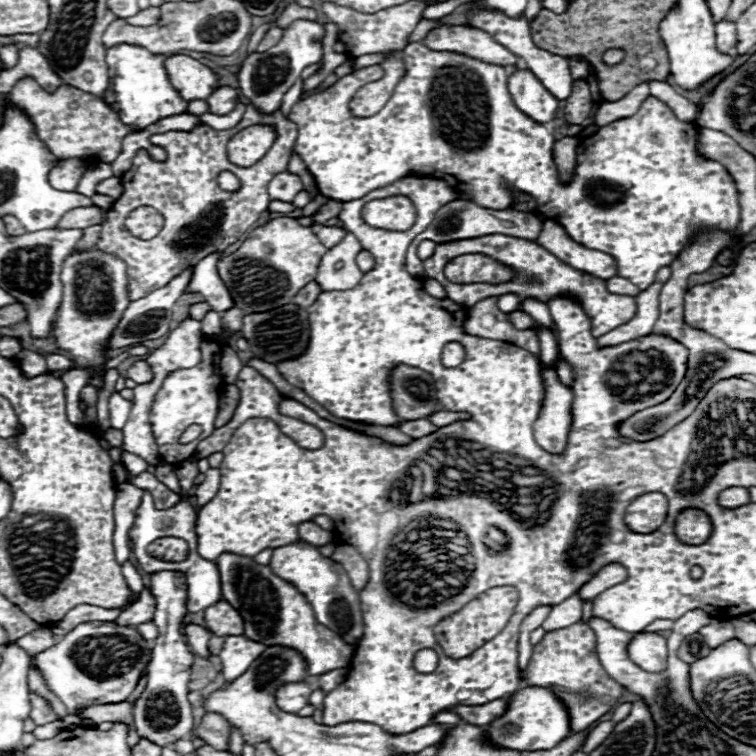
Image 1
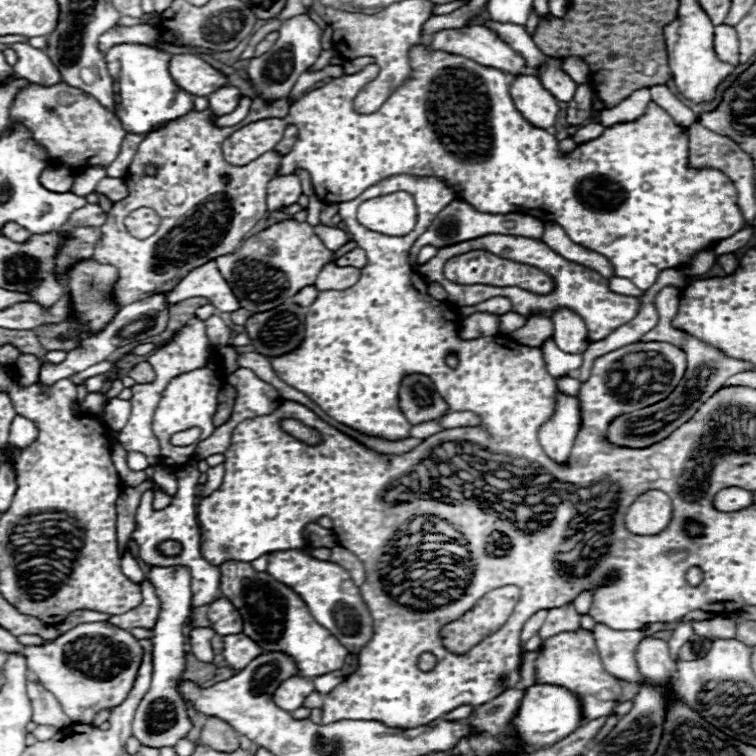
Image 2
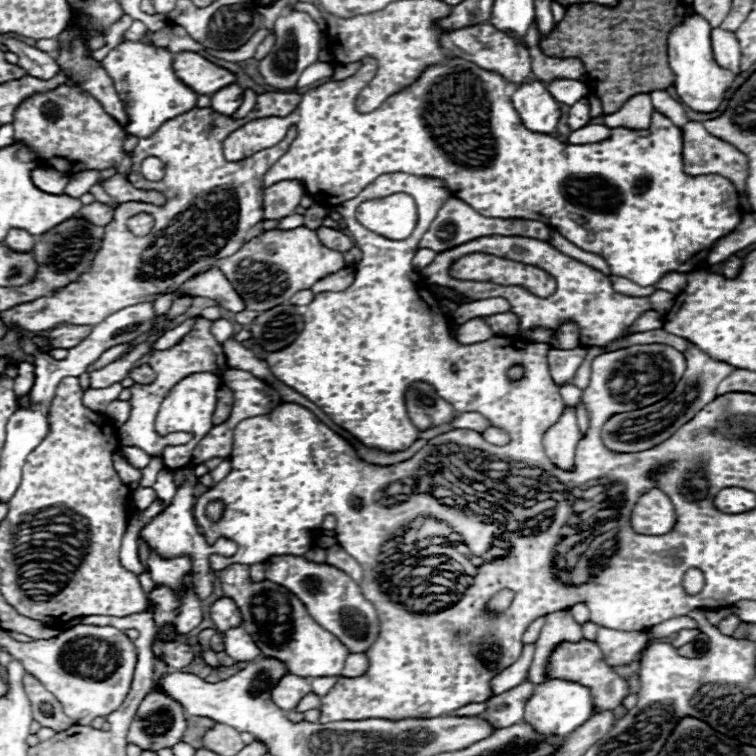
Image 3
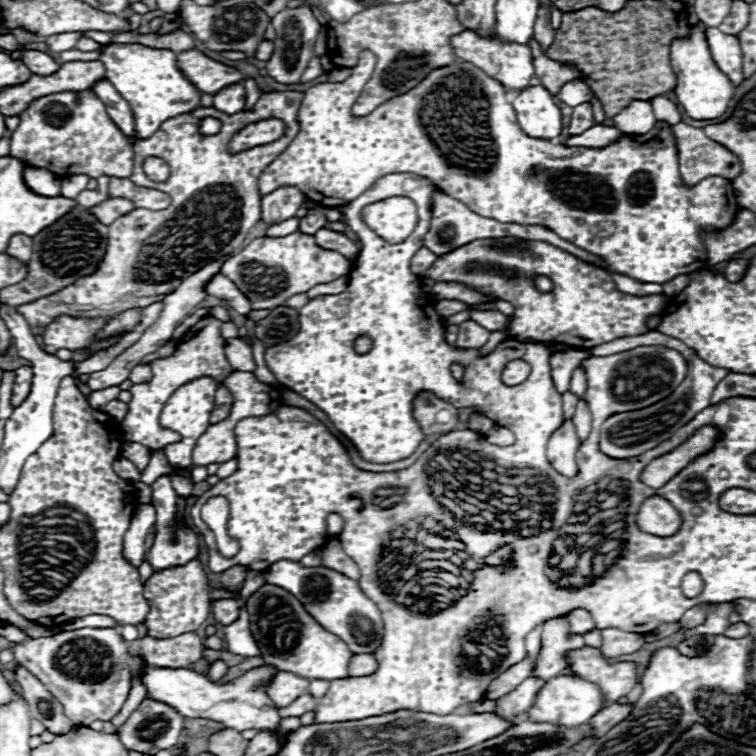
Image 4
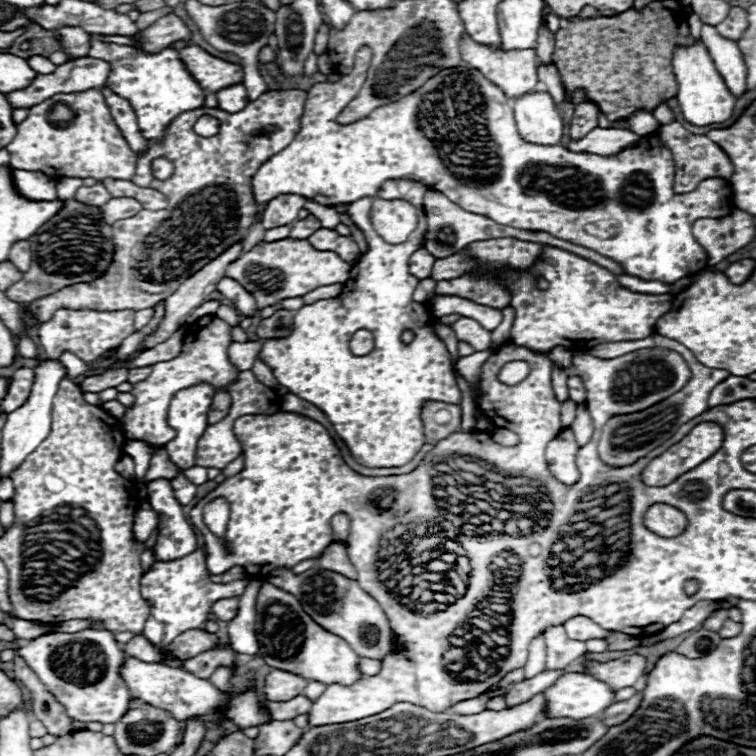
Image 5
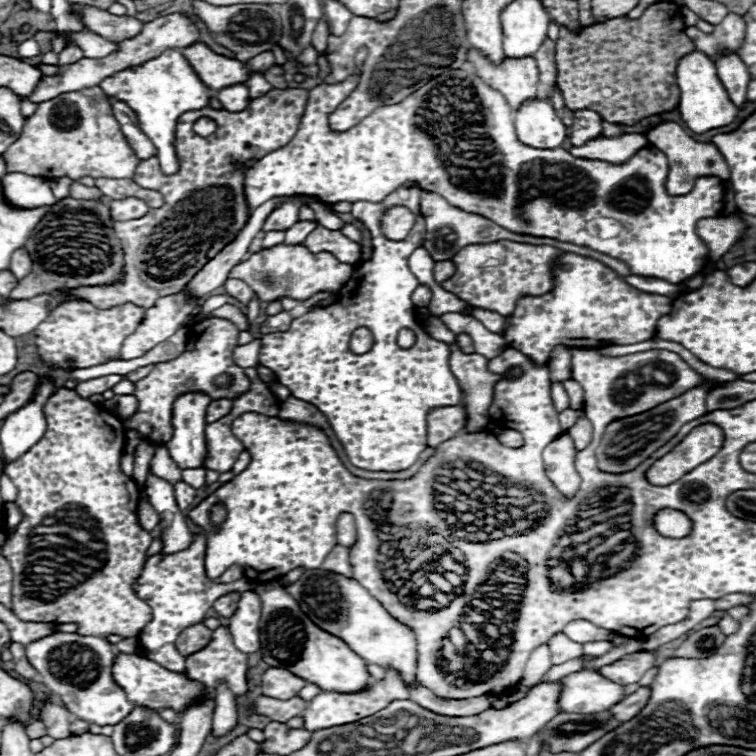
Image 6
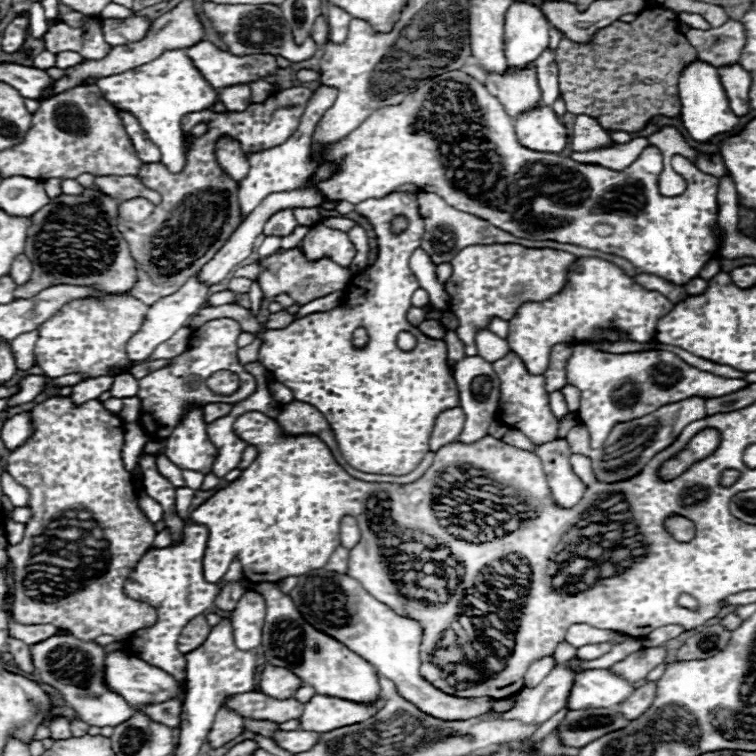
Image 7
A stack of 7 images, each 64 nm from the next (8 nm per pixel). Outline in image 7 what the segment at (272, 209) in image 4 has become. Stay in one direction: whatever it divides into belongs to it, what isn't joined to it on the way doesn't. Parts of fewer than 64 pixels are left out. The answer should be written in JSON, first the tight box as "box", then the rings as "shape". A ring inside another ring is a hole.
{"box":[264,210,296,236],"shape":[[[282,210],[278,214],[274,214],[266,224],[264,224],[264,236],[290,236],[296,230],[296,218],[292,216],[292,210]]]}

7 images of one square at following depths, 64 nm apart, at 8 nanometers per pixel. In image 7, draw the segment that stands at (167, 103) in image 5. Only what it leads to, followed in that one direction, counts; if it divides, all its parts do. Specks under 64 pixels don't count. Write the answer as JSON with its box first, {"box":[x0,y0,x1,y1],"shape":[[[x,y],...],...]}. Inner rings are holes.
{"box":[44,17,218,174],"shape":[[[87,17],[81,28],[72,28],[66,24],[54,24],[44,36],[46,50],[52,54],[74,50],[84,60],[100,60],[110,52],[110,46],[104,42],[100,21]],[[164,52],[160,58],[132,68],[122,74],[112,74],[98,80],[98,88],[114,108],[134,114],[138,124],[146,130],[148,138],[160,148],[162,164],[178,174],[186,166],[186,144],[182,132],[182,118],[190,112],[212,108],[218,102],[218,90],[210,88],[202,74],[184,52]]]}

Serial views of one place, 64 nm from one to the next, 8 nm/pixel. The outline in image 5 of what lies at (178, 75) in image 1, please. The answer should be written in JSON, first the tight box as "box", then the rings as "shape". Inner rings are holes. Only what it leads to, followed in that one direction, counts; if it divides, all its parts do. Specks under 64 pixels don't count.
{"box":[178,44,243,92],"shape":[[[196,44],[182,48],[178,54],[188,72],[208,92],[218,92],[226,86],[242,83],[243,71],[239,65],[216,58]]]}

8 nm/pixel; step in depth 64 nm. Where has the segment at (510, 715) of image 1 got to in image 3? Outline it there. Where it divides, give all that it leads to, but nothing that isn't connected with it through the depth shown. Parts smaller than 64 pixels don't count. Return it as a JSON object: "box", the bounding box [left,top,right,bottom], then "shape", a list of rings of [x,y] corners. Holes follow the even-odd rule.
{"box":[524,680,594,736],"shape":[[[546,680],[546,684],[538,684],[534,688],[534,694],[526,702],[524,720],[530,722],[540,732],[566,736],[574,732],[578,726],[582,726],[592,714],[594,714],[594,702],[590,688],[582,684],[574,684],[570,680]]]}

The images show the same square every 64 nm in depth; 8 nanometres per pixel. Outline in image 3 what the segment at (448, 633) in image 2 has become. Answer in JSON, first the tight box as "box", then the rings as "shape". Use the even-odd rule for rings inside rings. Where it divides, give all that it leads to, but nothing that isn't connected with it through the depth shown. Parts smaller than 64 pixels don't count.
{"box":[489,592,512,615],"shape":[[[500,592],[500,594],[496,594],[494,598],[489,601],[489,610],[494,615],[499,615],[506,606],[512,602],[512,592]]]}

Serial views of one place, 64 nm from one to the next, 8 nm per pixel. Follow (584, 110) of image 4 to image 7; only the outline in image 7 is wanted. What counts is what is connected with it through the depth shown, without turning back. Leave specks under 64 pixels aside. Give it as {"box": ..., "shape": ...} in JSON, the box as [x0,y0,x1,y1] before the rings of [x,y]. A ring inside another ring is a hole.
{"box":[572,114,612,152],"shape":[[[578,114],[572,130],[572,150],[574,152],[588,152],[596,148],[606,148],[612,146],[612,138],[608,132],[596,122],[596,118]]]}

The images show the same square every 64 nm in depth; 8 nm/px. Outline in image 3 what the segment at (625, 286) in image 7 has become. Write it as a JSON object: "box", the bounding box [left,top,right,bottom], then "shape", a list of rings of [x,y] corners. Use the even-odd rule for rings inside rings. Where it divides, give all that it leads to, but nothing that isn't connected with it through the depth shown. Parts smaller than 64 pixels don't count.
{"box":[422,236,654,346],"shape":[[[486,236],[482,240],[474,240],[470,244],[460,244],[454,250],[446,250],[434,258],[432,264],[422,268],[422,278],[428,284],[448,286],[462,294],[468,294],[474,300],[484,298],[506,298],[512,306],[512,312],[518,316],[518,336],[522,332],[534,330],[534,328],[550,328],[558,330],[562,322],[578,322],[580,324],[580,344],[582,346],[604,346],[618,336],[622,336],[644,312],[654,310],[650,304],[650,298],[636,298],[636,296],[624,296],[618,294],[612,288],[610,276],[602,276],[602,272],[594,272],[594,268],[586,268],[586,264],[578,264],[578,260],[570,260],[570,256],[562,256],[556,248],[550,248],[548,242],[542,240],[522,240],[520,236]],[[472,252],[484,252],[490,256],[498,256],[504,260],[536,266],[556,280],[556,292],[548,298],[540,298],[532,292],[528,292],[522,286],[502,286],[494,282],[476,282],[476,280],[456,280],[448,274],[450,266],[460,260],[466,254]]]}

